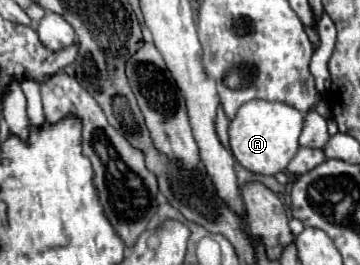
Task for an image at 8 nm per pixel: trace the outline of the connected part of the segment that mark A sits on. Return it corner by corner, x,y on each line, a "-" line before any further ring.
254,99
240,107
238,115
230,121
230,149
236,157
236,161
246,167
252,173
262,175
276,175
280,171
286,171
288,163
298,151
298,137
304,127
304,115
286,105
286,103
274,103
274,101
262,101

